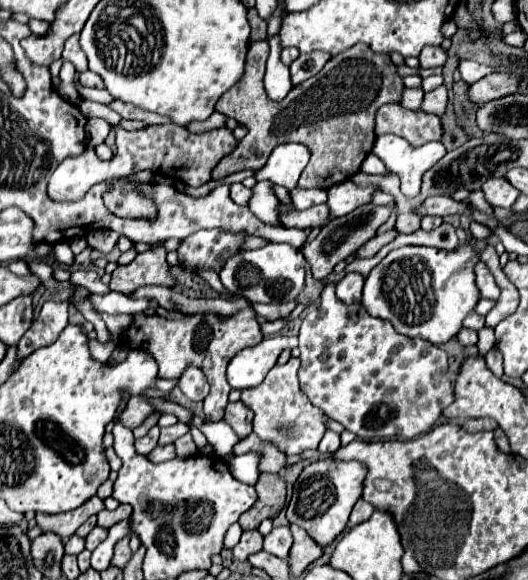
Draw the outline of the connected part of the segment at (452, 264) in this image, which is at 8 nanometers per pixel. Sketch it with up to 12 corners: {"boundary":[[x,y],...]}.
{"boundary":[[489,240],[401,246],[365,278],[363,306],[445,344],[479,302]]}

